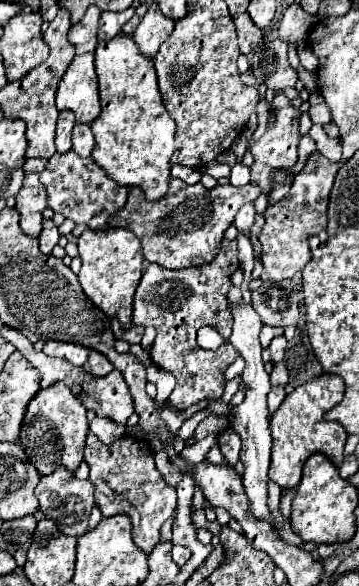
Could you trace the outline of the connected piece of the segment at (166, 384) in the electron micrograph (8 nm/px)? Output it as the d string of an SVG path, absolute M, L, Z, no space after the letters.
M154 364L146 368L147 381L155 384L157 395L154 399L155 408L165 403L176 385L175 377L167 371L161 370Z

